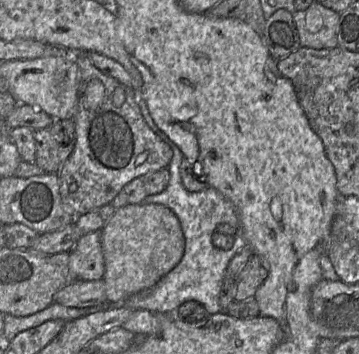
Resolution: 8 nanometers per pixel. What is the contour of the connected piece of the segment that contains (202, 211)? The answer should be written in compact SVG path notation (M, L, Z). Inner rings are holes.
M139 95L137 96L137 103L147 125L173 151L172 160L167 167L170 173L168 186L159 194L148 195L140 204L155 203L169 208L180 222L185 239L185 249L181 261L157 285L128 297L121 302L121 305L131 310L148 310L154 314L168 314L172 311L177 311L181 304L193 301L201 304L210 316L221 313L222 308L220 307L219 296L225 279L225 271L233 257L247 245L247 242L239 232L240 221L237 211L233 204L214 188L207 187L199 192L190 192L185 189L180 174L180 165L184 159L181 150L156 126L149 114L145 101ZM223 223L238 229L234 245L227 251L216 248L212 243L213 233L218 225Z

